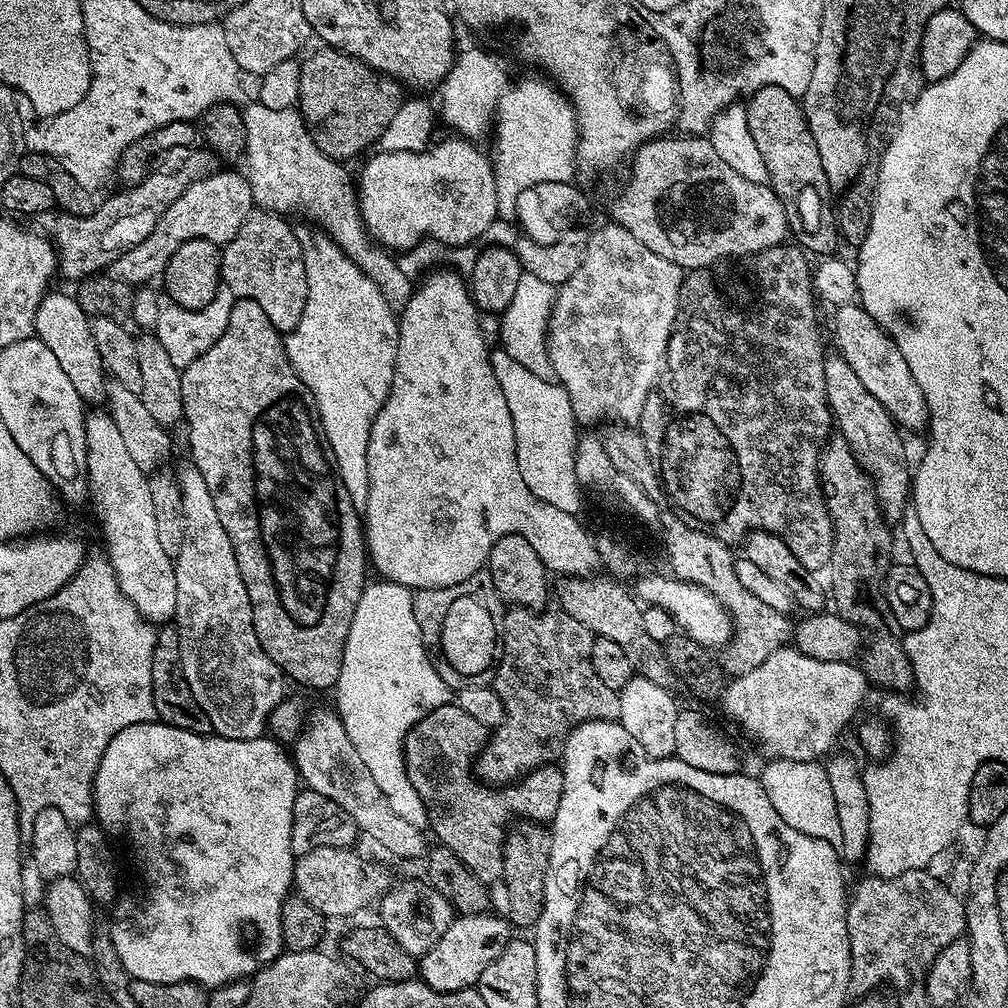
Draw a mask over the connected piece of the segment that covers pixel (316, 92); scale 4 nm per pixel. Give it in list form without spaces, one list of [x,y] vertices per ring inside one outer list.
[[[320,46],[317,52],[303,57],[298,92],[298,111],[318,150],[331,160],[341,162],[349,162],[359,152],[367,153],[367,148],[379,141],[406,101],[406,89],[400,81],[383,76],[358,58],[327,46]]]

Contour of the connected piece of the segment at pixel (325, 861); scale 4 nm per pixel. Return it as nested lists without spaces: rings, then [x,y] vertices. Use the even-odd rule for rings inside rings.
[[[318,846],[310,854],[295,857],[292,865],[292,887],[295,895],[306,898],[314,910],[326,918],[352,916],[367,904],[375,905],[389,891],[388,876],[376,864],[363,860],[352,848]]]

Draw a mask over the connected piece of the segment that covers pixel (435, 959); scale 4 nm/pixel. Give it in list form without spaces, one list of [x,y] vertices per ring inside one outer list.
[[[488,912],[466,916],[457,915],[452,925],[434,942],[434,946],[425,956],[419,957],[418,976],[425,984],[429,984],[439,992],[453,992],[463,988],[475,988],[482,978],[482,970],[506,950],[506,946],[514,938],[514,928],[503,915],[492,916]]]

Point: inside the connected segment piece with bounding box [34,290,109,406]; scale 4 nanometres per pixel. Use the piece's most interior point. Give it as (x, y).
(61, 323)

